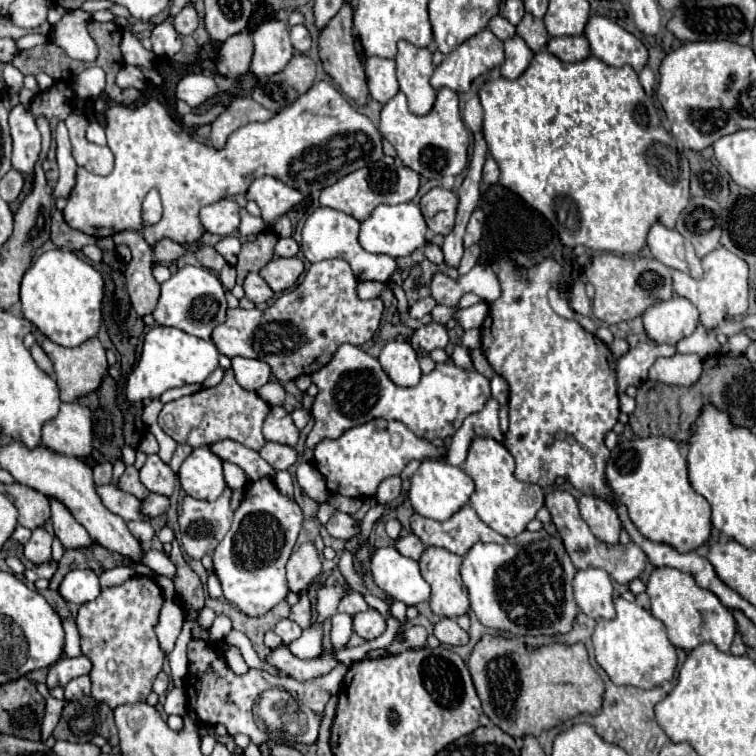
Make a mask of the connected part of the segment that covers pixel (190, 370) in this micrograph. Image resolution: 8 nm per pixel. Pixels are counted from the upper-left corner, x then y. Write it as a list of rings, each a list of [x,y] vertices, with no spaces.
[[[152,327],[144,337],[144,347],[140,361],[128,375],[126,397],[130,401],[158,399],[164,391],[172,387],[182,387],[190,383],[204,383],[204,379],[218,367],[218,349],[212,341],[192,337],[176,327]]]

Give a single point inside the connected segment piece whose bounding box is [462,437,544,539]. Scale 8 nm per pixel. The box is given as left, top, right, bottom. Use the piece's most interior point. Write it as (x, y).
(507, 505)

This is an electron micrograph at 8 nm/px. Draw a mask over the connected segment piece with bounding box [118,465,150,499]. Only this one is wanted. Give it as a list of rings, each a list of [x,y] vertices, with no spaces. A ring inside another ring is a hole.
[[[134,465],[126,467],[124,475],[118,479],[118,487],[120,487],[122,491],[132,493],[132,495],[138,497],[138,499],[146,499],[148,493],[150,493],[150,491],[140,483],[140,479],[138,479],[138,469],[136,469]]]

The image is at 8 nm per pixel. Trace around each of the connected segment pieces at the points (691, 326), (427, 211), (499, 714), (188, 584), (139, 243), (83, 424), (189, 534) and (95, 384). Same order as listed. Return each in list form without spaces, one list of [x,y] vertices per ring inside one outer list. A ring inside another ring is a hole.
[[[686,297],[658,301],[642,313],[646,335],[656,341],[674,341],[688,337],[698,325],[698,309]]]
[[[442,187],[430,189],[420,201],[420,209],[426,219],[428,229],[432,233],[440,233],[440,235],[450,233],[450,229],[454,227],[456,207],[458,207],[456,193],[442,189]]]
[[[482,635],[470,653],[468,669],[484,713],[512,737],[538,737],[540,731],[548,731],[580,713],[598,713],[602,707],[604,683],[590,665],[582,643],[548,643],[530,649],[520,639]]]
[[[174,541],[174,543],[172,543],[170,561],[176,565],[174,587],[176,587],[178,601],[182,603],[180,607],[182,607],[182,611],[184,611],[184,619],[188,619],[188,615],[190,615],[192,611],[200,611],[200,609],[204,607],[202,583],[200,583],[198,575],[190,569],[190,565],[184,561],[178,541]]]
[[[122,231],[116,233],[112,239],[116,245],[126,245],[132,253],[132,261],[126,269],[126,287],[134,311],[144,317],[154,311],[160,293],[160,285],[152,275],[152,247],[142,241],[140,233]]]
[[[62,403],[60,411],[54,419],[46,421],[42,427],[42,445],[62,455],[86,455],[90,459],[92,453],[92,413],[88,407],[80,403]]]
[[[226,487],[226,491],[216,499],[216,501],[198,501],[192,497],[184,497],[182,501],[182,511],[178,517],[178,527],[180,527],[180,543],[182,549],[192,557],[192,559],[202,559],[204,555],[212,553],[216,549],[216,545],[222,541],[222,537],[226,535],[226,531],[230,529],[232,523],[232,507],[230,507],[230,499],[232,499],[232,489]]]
[[[92,337],[88,341],[84,341],[80,347],[76,349],[68,349],[62,345],[52,343],[50,339],[44,339],[40,343],[40,347],[46,351],[46,355],[50,357],[52,365],[54,365],[54,373],[56,373],[56,383],[60,389],[60,399],[62,401],[76,401],[82,395],[88,395],[90,391],[96,391],[100,387],[100,381],[108,369],[106,363],[106,351],[100,345],[98,337]]]

